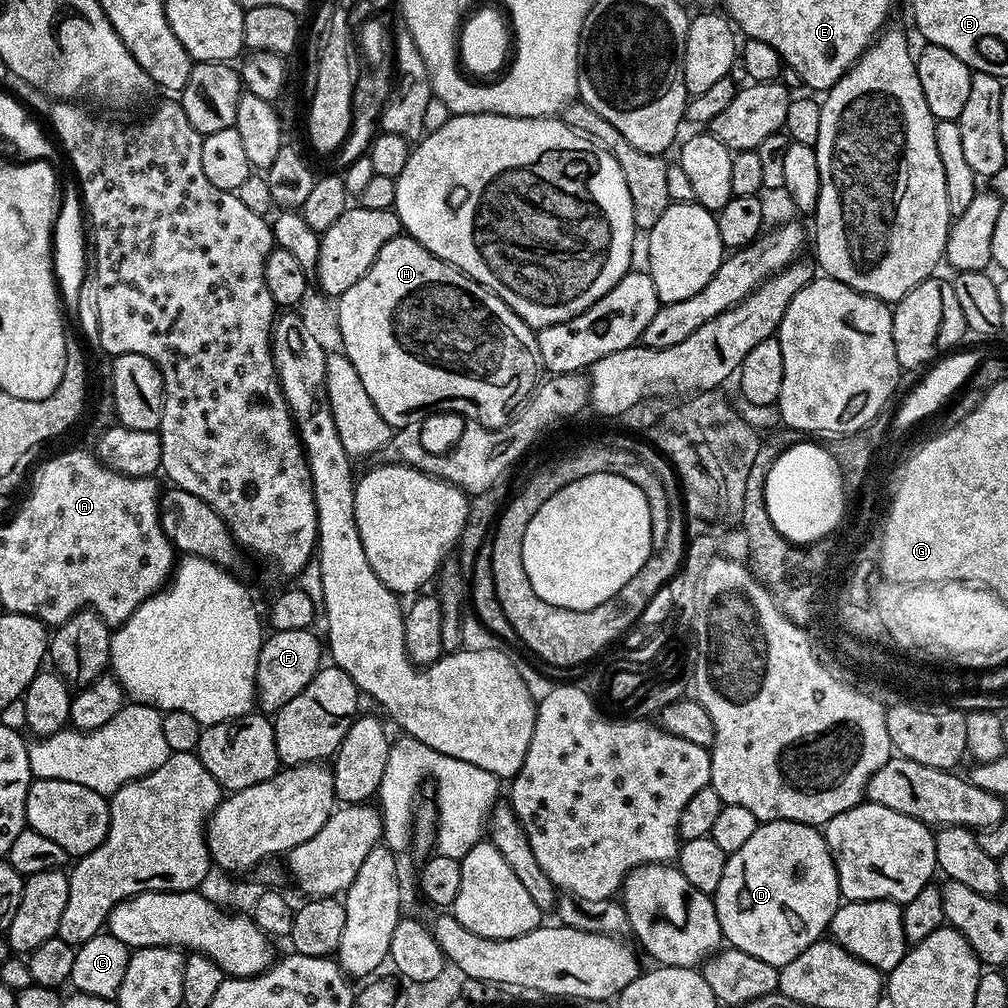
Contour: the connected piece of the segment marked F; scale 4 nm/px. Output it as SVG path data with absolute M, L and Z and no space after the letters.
M306 628L273 631L265 639L258 654L256 675L256 704L261 713L275 714L279 708L286 706L286 702L290 702L290 698L294 698L294 694L302 694L302 690L306 690L306 682L310 682L310 678L314 678L314 674L321 668L322 640L314 633Z

